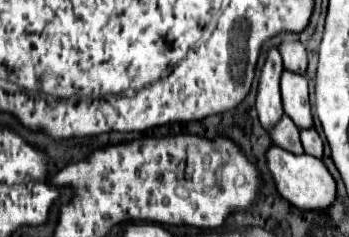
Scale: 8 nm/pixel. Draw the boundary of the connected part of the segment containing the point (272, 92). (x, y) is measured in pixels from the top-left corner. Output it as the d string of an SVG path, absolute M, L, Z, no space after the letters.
M273 47L261 69L257 105L255 105L259 113L259 121L267 131L271 131L271 125L275 125L275 119L283 117L283 105L281 105L281 93L279 93L281 73L283 73L283 61L279 51Z

